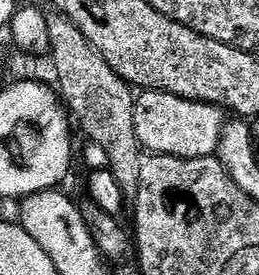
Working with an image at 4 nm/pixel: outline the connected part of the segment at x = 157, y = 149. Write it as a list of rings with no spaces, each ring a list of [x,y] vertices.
[[[142,91],[134,101],[134,120],[138,144],[152,155],[171,155],[177,159],[208,159],[217,152],[220,133],[227,116],[223,108],[197,103],[163,91]]]

